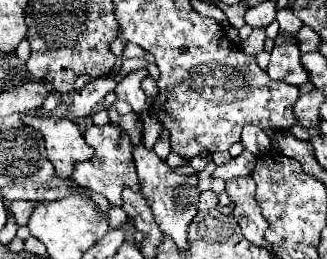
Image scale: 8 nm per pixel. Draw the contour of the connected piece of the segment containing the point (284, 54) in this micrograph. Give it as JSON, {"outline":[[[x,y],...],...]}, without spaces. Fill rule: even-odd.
{"outline":[[[279,35],[271,51],[267,73],[275,81],[285,81],[289,85],[301,87],[309,81],[309,73],[301,67],[301,51],[295,41],[287,41]]]}

